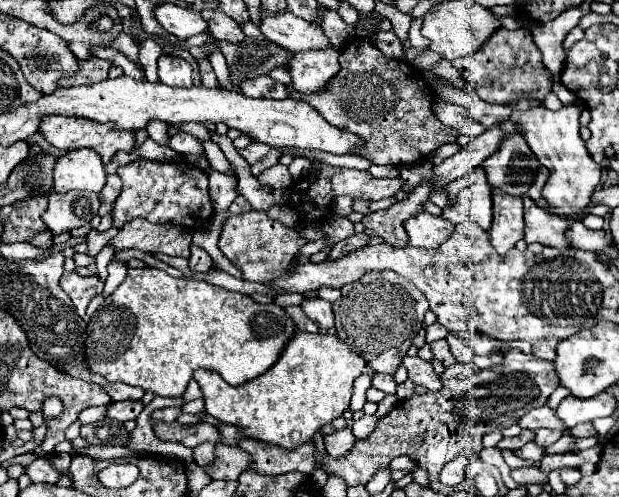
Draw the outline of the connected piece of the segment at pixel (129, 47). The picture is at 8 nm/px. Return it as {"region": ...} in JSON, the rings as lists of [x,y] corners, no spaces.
{"region":[[[119,33],[119,37],[111,43],[111,49],[117,49],[117,51],[121,51],[129,61],[139,63],[139,61],[137,61],[137,59],[139,59],[139,45],[137,45],[135,39],[129,37],[127,33]]]}

